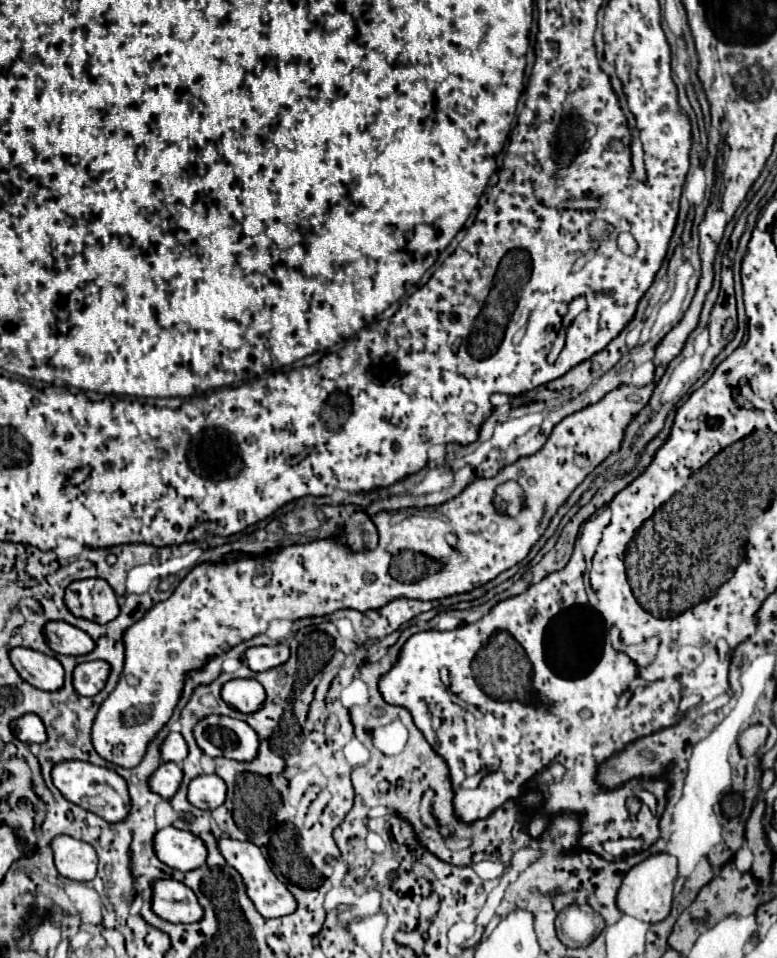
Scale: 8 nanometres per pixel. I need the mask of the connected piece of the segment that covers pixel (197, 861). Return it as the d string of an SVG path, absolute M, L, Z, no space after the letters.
M168 826L164 830L158 830L154 836L154 848L156 856L176 870L196 870L206 864L206 844L198 836L186 830L178 830L174 826Z

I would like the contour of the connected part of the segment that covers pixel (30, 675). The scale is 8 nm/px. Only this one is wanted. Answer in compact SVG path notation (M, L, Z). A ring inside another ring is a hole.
M14 648L10 660L18 674L38 690L56 692L64 686L64 668L54 656L30 648Z

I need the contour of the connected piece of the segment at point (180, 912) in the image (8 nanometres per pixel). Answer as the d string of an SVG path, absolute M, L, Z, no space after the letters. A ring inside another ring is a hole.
M156 880L152 896L154 912L168 922L200 922L204 910L196 900L196 894L178 880Z

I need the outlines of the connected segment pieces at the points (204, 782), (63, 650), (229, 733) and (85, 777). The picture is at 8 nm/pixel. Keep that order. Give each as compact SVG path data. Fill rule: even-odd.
M216 774L198 776L190 782L188 800L200 810L214 810L226 800L226 782Z
M60 620L48 622L44 626L44 636L46 636L48 646L58 654L84 656L92 652L94 648L94 640L86 632L70 626L68 622L60 622Z
M208 716L194 728L198 746L208 756L222 756L238 762L252 762L258 756L260 740L242 720L230 716Z
M70 760L70 762L62 762L62 764L56 764L54 770L52 770L52 778L54 778L54 784L58 786L58 790L74 804L82 806L84 810L92 810L94 814L102 816L106 822L122 822L126 820L128 812L130 812L130 796L128 796L128 784L126 780L116 774L114 770L110 768L102 768L102 766L94 766L90 762L80 762L80 760ZM94 796L100 796L102 800L106 800L104 806L94 806L92 804L92 798Z

